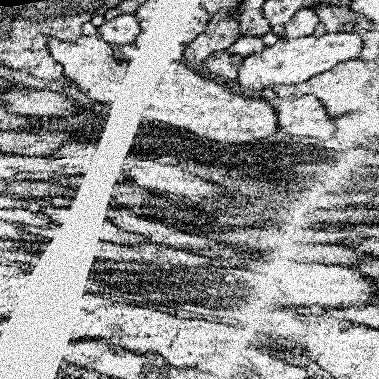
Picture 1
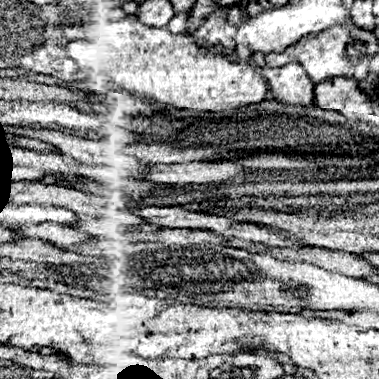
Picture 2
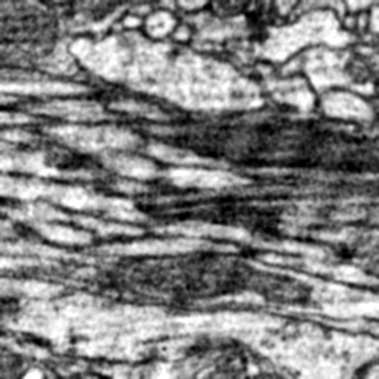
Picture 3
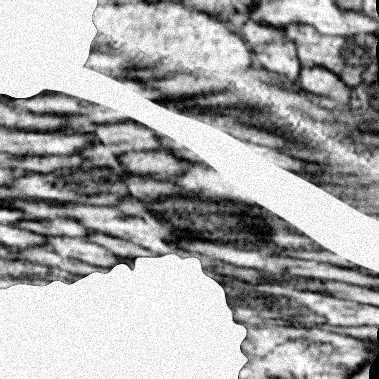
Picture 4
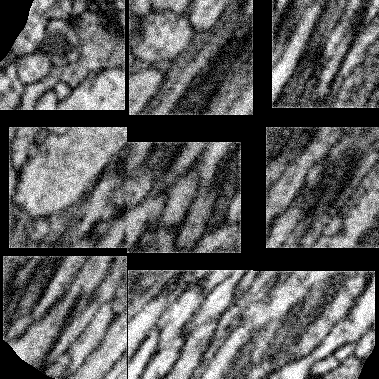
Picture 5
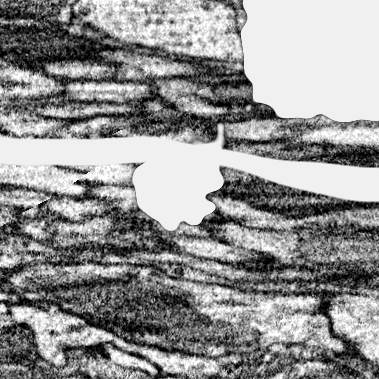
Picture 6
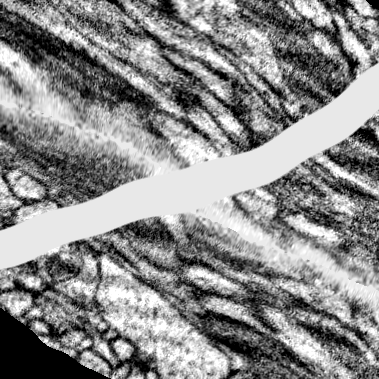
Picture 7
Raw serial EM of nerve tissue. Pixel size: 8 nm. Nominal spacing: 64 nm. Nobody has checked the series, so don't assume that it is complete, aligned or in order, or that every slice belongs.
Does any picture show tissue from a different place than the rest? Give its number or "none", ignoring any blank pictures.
none

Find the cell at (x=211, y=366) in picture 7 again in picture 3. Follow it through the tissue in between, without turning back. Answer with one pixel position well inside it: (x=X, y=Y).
(x=198, y=84)

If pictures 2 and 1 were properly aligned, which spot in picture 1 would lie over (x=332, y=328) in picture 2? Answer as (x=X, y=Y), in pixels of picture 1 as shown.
(x=354, y=330)

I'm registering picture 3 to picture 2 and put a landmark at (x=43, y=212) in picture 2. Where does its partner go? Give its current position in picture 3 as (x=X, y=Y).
(x=24, y=206)

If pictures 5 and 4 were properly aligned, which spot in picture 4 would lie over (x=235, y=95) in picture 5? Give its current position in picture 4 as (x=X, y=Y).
(x=281, y=145)

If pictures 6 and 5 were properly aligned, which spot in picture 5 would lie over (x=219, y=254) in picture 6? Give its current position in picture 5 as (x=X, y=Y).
(x=304, y=201)

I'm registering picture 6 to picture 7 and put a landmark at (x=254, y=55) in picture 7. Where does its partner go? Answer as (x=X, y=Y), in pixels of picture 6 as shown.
(x=216, y=294)

